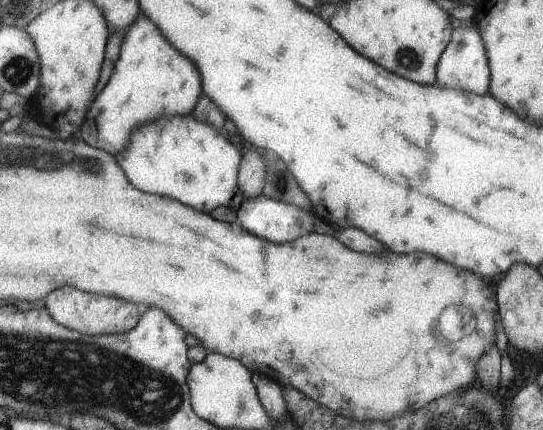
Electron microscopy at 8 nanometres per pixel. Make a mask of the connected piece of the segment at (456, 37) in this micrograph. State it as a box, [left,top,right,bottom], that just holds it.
[436,24,489,96]

